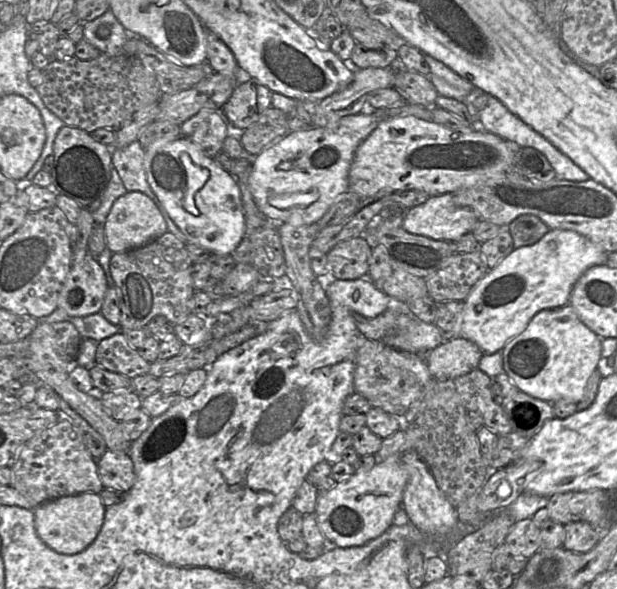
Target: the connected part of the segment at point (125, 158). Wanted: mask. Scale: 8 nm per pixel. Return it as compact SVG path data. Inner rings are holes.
M137 140L124 148L112 149L112 165L118 172L127 192L139 191L148 196L162 214L168 231L187 245L189 243L188 239L170 218L166 209L148 184L144 168L144 156L145 149Z

